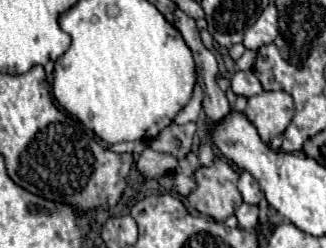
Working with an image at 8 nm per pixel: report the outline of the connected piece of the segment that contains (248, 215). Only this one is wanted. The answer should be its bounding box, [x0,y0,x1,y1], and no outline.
[235,202,259,230]

